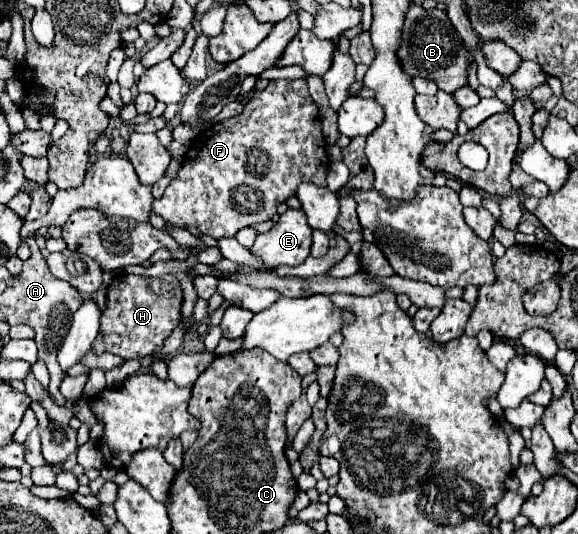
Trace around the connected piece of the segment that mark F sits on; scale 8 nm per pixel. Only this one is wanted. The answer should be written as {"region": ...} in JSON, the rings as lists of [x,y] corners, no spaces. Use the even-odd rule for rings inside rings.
{"region":[[[305,79],[269,81],[267,89],[257,91],[241,115],[219,121],[195,137],[191,149],[185,155],[179,177],[165,189],[161,199],[155,199],[153,213],[183,229],[197,227],[203,235],[213,239],[235,237],[241,227],[273,219],[277,205],[293,197],[303,181],[315,183],[315,179],[323,179],[325,175],[325,169],[321,167],[327,165],[327,155],[321,153],[325,139],[317,117],[319,111],[309,97]]]}

